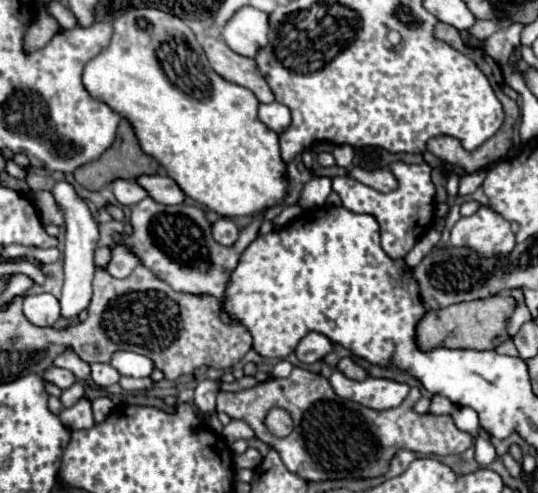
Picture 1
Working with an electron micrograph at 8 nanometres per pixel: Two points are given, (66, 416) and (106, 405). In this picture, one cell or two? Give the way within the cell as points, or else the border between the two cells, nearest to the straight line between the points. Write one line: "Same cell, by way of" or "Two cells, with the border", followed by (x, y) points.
Two cells, with the border (92, 402), (92, 411), (96, 423)

